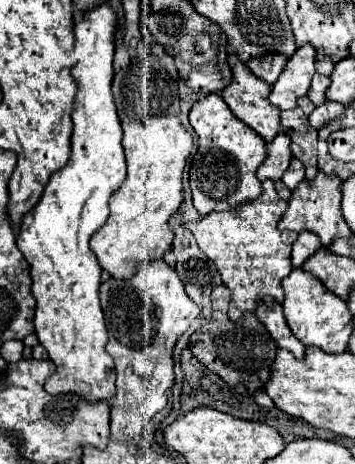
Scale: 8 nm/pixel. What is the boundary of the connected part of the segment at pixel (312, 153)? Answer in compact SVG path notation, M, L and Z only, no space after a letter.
M307 96L299 98L299 106L295 110L281 112L281 128L291 138L293 156L299 158L307 170L307 182L311 182L317 174L317 130L309 124L309 114L315 106Z

